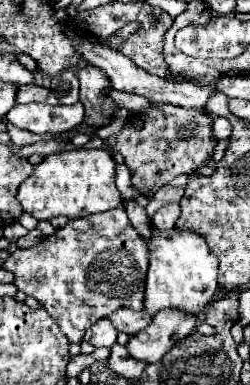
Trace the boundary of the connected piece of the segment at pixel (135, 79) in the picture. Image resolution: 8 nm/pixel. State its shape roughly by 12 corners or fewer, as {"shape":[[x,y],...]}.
{"shape":[[90,40],[78,44],[112,88],[152,102],[206,108],[214,86],[156,78]]}

